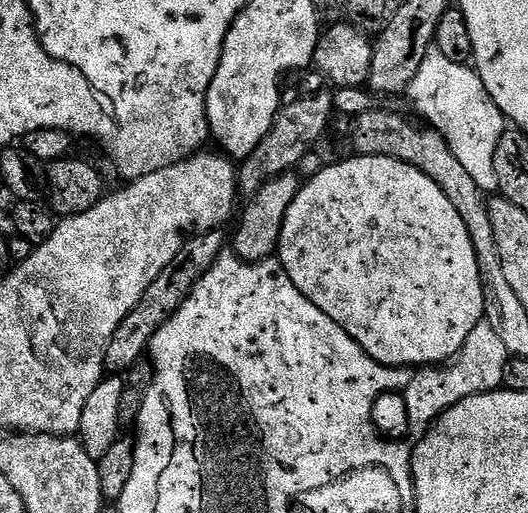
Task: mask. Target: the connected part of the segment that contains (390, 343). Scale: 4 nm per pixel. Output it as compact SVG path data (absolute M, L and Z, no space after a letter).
M355 154L353 158L343 158L333 163L320 173L309 176L299 186L296 197L292 205L288 205L288 213L284 217L284 229L280 233L276 258L284 265L288 277L292 277L292 285L296 285L296 289L300 289L300 293L304 293L304 297L308 297L308 301L316 305L316 309L328 313L328 317L332 317L332 321L336 321L340 329L344 329L344 333L352 337L352 341L360 345L360 349L380 365L425 369L449 364L468 341L468 333L472 333L472 329L476 329L476 325L483 322L486 313L480 265L476 265L476 249L472 249L468 225L464 225L464 217L456 213L452 201L444 197L444 189L440 189L440 185L436 185L432 177L420 173L420 169L404 165L404 161L396 161L392 157Z

